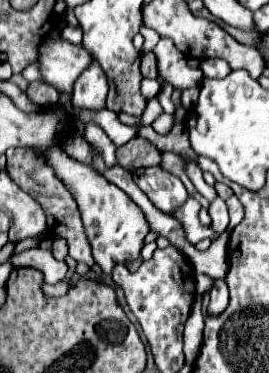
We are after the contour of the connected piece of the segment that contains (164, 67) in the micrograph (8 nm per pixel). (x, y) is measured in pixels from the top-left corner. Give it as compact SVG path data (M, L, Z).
M161 39L155 45L153 53L157 57L159 77L169 81L175 89L185 91L185 89L195 87L195 85L199 85L203 81L201 69L189 67L187 57L171 43L171 39Z

